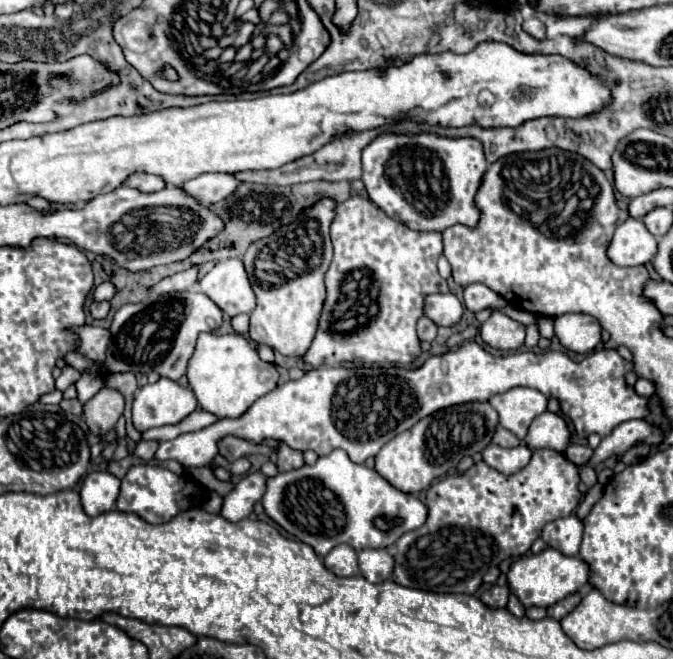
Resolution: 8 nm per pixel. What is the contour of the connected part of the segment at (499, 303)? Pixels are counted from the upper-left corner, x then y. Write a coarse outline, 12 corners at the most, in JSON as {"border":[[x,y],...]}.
{"border":[[485,284],[465,288],[465,306],[471,312],[503,308],[507,300]]}

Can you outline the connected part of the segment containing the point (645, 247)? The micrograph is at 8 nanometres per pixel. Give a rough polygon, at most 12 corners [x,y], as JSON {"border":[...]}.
{"border":[[627,218],[607,256],[617,266],[647,264],[657,238],[641,220]]}

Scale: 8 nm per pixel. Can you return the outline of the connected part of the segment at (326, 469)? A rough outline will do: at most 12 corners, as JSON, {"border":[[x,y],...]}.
{"border":[[345,450],[267,478],[269,518],[319,558],[389,548],[427,504]]}

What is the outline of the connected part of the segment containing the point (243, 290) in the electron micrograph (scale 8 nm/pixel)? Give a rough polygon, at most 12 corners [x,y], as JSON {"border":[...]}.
{"border":[[239,258],[199,280],[227,316],[249,314],[255,294]]}

